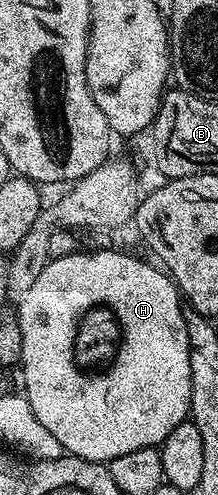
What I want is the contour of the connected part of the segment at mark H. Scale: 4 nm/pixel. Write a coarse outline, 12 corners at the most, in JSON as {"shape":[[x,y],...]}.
{"shape":[[123,251],[18,296],[24,387],[107,465],[191,414],[175,280]]}

